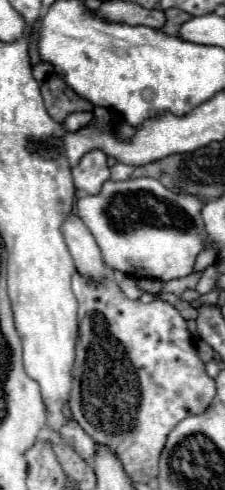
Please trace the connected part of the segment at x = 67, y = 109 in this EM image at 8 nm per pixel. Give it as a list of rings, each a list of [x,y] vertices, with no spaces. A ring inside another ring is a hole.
[[[52,75],[52,77],[48,77],[44,81],[44,85],[42,85],[42,97],[44,97],[46,111],[58,123],[62,123],[68,113],[74,113],[74,111],[92,111],[92,105],[88,101],[80,99],[74,91],[70,91],[58,75]]]

